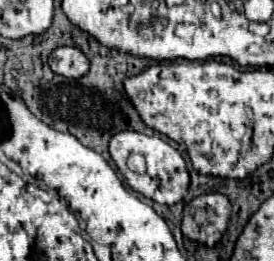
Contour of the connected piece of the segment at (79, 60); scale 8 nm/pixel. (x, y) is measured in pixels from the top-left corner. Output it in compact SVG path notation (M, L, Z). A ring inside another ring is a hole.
M56 47L50 53L48 63L54 73L64 75L64 77L72 77L72 79L86 75L90 69L88 57L78 47Z

